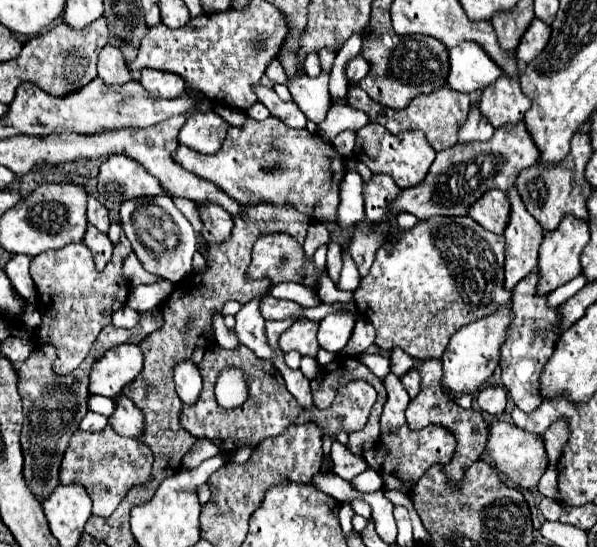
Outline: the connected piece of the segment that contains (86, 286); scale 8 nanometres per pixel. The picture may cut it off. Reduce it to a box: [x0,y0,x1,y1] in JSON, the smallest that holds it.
[31,236,131,372]

